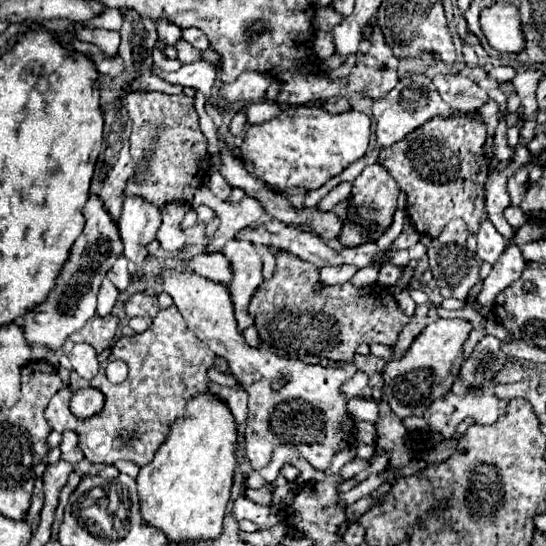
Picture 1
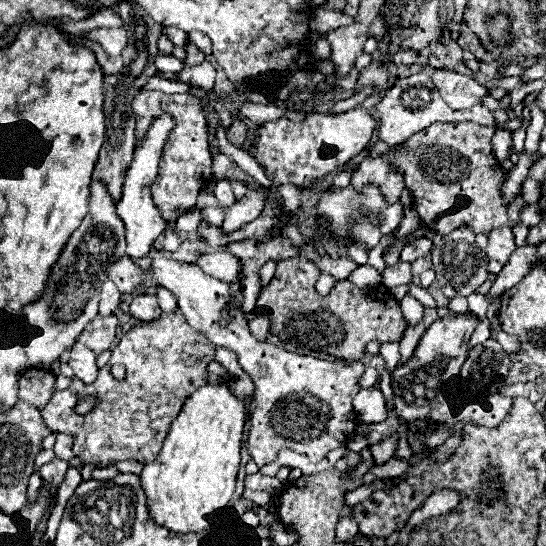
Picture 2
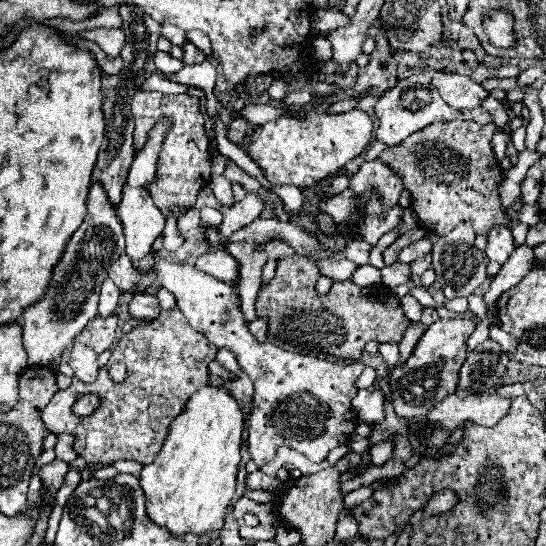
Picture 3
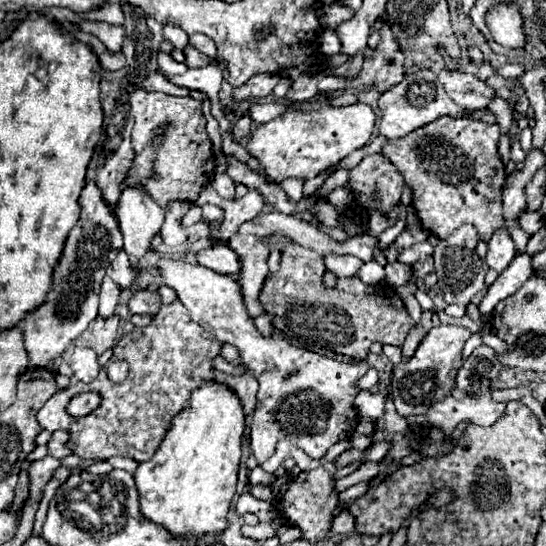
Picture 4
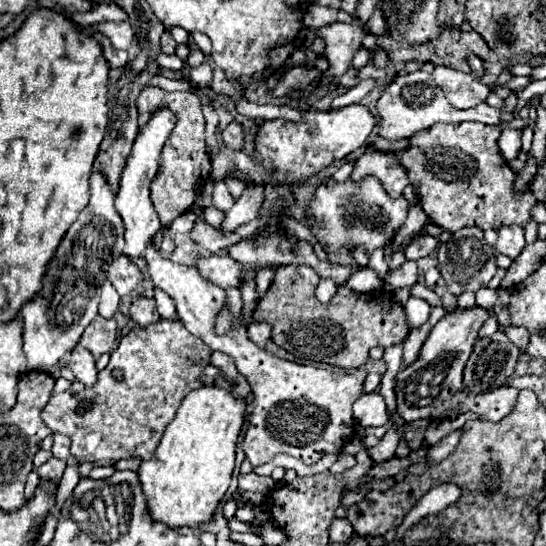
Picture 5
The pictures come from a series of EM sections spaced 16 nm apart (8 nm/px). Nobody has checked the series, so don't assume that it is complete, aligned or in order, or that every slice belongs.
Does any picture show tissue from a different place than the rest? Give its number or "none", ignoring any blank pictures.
none

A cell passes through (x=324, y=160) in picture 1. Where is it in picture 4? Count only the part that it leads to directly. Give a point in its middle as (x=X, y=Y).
(x=308, y=139)

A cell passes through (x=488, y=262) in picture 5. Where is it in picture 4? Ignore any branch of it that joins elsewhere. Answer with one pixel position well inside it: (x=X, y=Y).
(x=461, y=275)

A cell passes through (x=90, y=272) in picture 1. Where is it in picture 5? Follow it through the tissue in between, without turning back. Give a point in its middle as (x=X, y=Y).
(x=71, y=300)

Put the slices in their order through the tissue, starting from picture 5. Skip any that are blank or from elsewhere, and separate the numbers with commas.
5, 2, 3, 4, 1

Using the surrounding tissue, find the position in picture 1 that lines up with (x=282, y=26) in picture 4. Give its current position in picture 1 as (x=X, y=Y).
(x=273, y=25)

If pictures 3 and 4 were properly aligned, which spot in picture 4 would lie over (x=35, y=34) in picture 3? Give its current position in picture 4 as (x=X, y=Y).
(x=35, y=22)

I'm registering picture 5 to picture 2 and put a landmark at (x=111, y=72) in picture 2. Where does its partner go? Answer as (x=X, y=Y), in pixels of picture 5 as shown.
(x=115, y=66)

